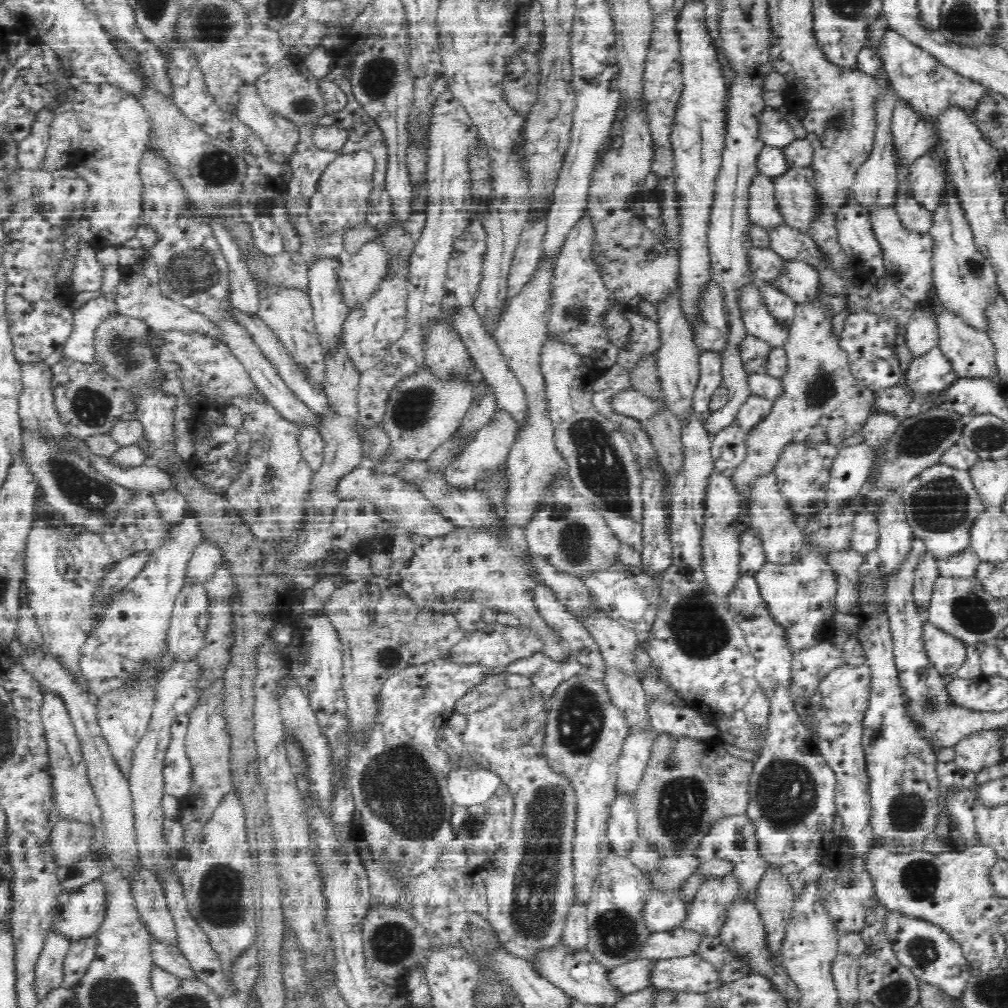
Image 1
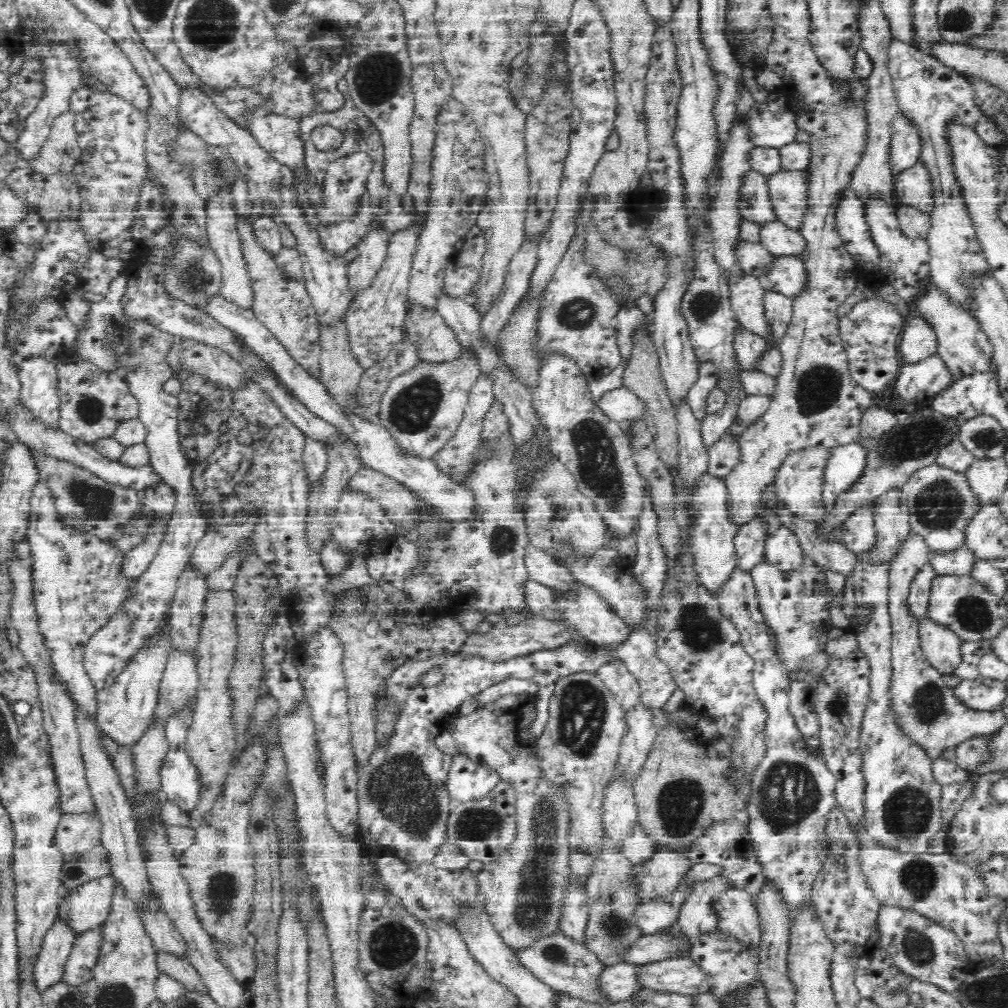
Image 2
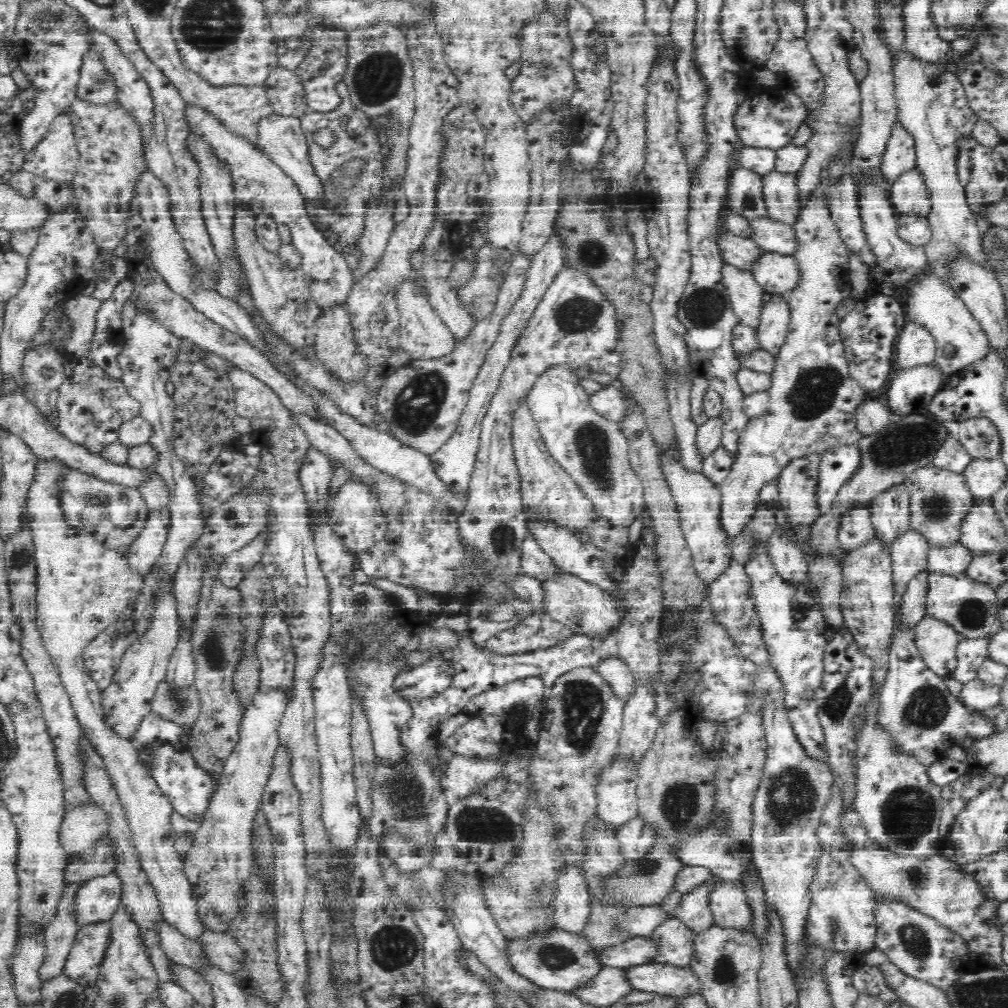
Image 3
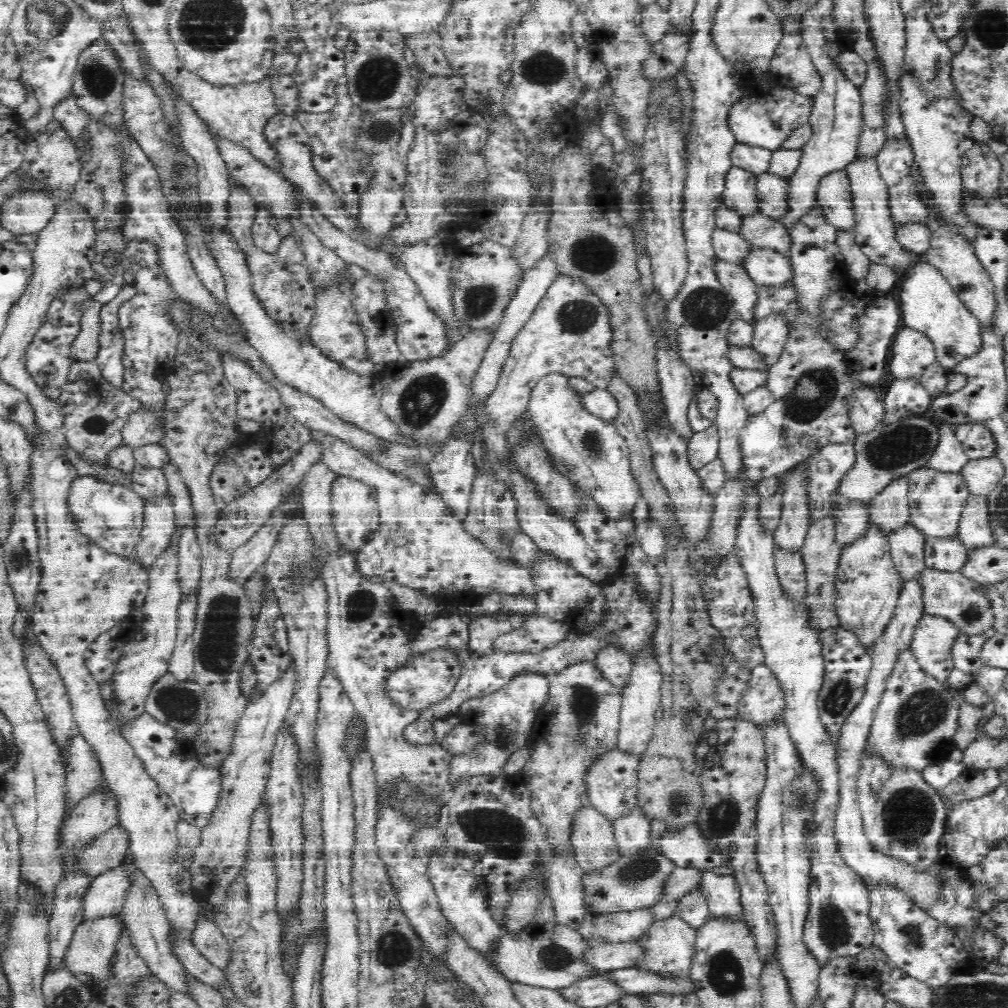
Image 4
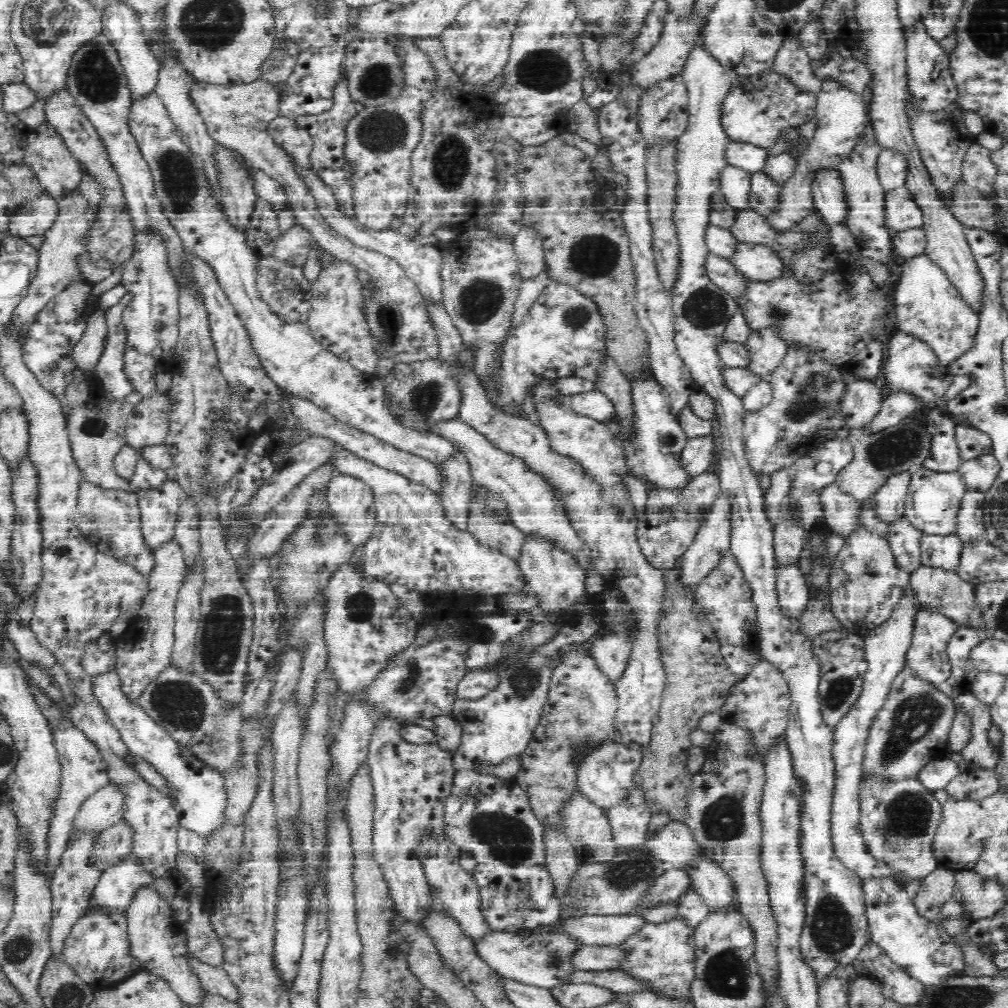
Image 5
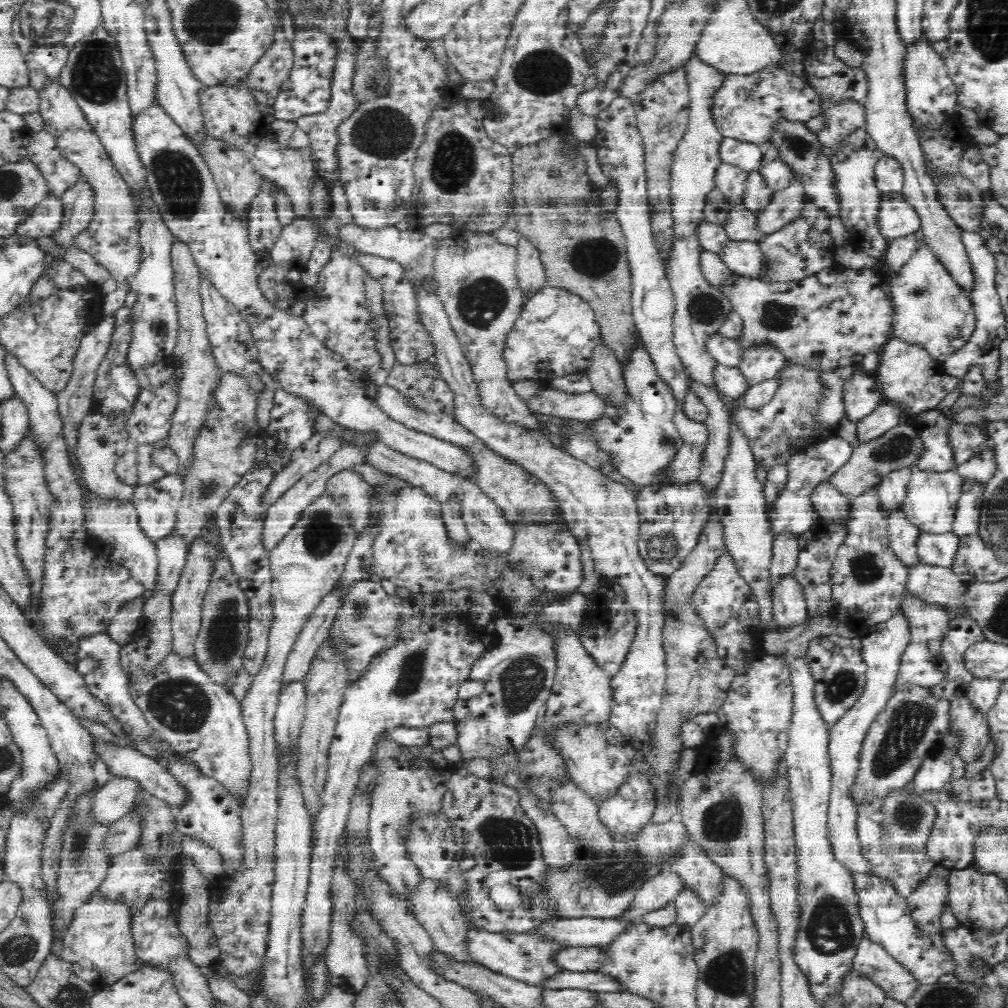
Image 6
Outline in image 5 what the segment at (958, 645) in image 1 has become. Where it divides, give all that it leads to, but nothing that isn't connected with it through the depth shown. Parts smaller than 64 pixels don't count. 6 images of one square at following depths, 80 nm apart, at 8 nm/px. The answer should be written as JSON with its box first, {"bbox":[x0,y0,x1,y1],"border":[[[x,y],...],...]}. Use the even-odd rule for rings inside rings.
{"bbox":[905,609,959,683],"border":[[[923,609],[916,616],[913,641],[905,659],[919,676],[933,683],[943,683],[951,673],[948,643],[959,626],[946,616],[932,614]]]}

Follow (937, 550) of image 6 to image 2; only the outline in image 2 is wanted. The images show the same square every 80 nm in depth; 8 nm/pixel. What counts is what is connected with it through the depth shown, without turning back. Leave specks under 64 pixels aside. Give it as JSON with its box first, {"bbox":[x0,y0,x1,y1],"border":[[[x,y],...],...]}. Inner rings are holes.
{"bbox":[928,547,978,575],"border":[[[967,547],[950,553],[931,553],[928,560],[934,565],[938,575],[970,575],[978,562],[976,555]]]}

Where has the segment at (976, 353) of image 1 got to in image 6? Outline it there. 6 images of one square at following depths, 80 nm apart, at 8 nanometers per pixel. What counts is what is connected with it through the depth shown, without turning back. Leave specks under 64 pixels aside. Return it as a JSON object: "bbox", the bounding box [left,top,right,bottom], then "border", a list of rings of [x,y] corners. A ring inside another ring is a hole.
{"bbox":[890,243,977,363],"border":[[[925,243],[899,268],[890,292],[894,336],[922,345],[940,363],[955,355],[974,334],[977,318],[970,297],[952,280]]]}

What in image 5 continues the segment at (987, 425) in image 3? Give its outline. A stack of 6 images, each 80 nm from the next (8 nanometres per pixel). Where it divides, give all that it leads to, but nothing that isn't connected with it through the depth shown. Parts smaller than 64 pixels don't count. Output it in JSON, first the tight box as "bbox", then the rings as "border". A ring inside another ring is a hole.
{"bbox":[955,424,993,461],"border":[[[957,424],[955,437],[965,461],[980,458],[982,455],[993,454],[991,436],[976,427]]]}

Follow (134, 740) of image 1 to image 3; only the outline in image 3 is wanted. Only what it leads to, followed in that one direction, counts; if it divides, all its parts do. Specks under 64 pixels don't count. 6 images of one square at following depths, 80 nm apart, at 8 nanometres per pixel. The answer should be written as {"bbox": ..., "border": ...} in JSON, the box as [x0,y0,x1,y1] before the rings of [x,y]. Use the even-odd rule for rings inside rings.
{"bbox":[100,590,177,741],"border":[[[172,590],[159,600],[156,608],[155,623],[148,629],[138,642],[135,642],[124,655],[120,668],[113,676],[108,688],[100,692],[102,703],[102,719],[106,728],[127,741],[134,741],[139,726],[144,718],[153,712],[151,704],[158,685],[164,680],[169,656],[174,652],[177,642],[177,613],[173,602]]]}

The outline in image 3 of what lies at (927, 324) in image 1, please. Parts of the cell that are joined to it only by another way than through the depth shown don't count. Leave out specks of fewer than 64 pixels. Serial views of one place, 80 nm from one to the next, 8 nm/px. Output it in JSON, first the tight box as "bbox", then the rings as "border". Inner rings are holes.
{"bbox":[895,321,936,369],"border":[[[907,321],[895,344],[896,367],[899,369],[928,364],[935,360],[936,341],[919,321]]]}

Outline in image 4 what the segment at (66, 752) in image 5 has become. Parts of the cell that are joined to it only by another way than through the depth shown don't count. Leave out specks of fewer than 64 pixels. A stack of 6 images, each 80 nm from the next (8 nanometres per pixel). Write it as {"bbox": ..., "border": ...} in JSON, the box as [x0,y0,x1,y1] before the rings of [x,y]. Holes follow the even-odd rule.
{"bbox":[63,735,104,803],"border":[[[82,735],[75,736],[71,742],[70,760],[65,767],[67,777],[63,789],[67,792],[66,797],[77,803],[82,797],[90,795],[90,790],[98,786],[104,776],[95,752]]]}

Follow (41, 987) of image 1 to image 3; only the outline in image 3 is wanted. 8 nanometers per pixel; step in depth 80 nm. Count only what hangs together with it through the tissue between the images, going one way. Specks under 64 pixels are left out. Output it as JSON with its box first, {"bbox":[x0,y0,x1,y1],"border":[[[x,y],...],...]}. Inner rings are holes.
{"bbox":[37,886,79,984],"border":[[[66,886],[59,911],[46,927],[43,935],[45,954],[43,964],[37,969],[41,984],[51,983],[63,975],[68,956],[74,947],[79,928],[73,922],[72,896],[76,886]]]}

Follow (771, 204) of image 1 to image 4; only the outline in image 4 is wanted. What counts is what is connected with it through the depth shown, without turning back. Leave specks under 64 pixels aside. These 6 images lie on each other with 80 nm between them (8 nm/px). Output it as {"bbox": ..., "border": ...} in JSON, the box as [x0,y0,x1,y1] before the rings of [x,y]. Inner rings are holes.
{"bbox":[723,166,761,217],"border":[[[733,166],[727,174],[723,204],[744,217],[761,213],[757,195],[757,175]]]}

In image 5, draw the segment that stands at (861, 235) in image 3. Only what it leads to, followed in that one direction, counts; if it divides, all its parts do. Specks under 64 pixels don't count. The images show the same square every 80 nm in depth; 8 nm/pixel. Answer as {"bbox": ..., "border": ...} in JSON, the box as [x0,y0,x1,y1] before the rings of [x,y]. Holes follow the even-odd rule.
{"bbox":[813,168,849,226],"border":[[[836,168],[822,172],[815,180],[813,195],[819,216],[832,226],[847,226],[849,206],[842,173]]]}

